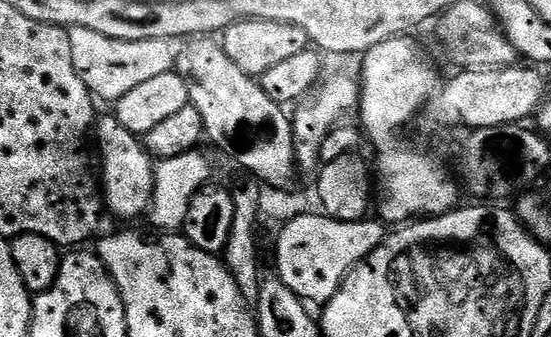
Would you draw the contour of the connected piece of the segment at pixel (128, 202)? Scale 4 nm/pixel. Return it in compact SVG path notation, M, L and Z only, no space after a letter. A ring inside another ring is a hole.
M106 113L106 116L99 118L96 123L96 135L98 131L98 147L102 150L102 171L100 167L100 187L104 192L104 203L114 215L122 219L138 219L147 214L150 210L150 202L154 196L154 169L155 160L149 151L146 150L145 142L139 136L133 135L120 121L114 118L113 114Z

